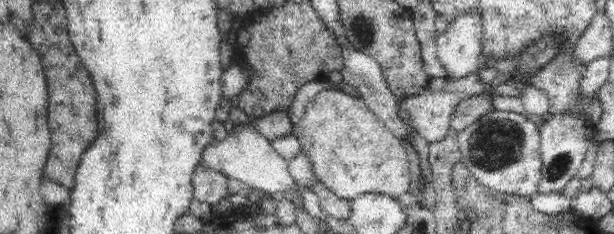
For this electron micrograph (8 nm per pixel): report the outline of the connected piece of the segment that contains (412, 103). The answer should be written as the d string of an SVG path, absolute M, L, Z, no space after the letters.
M481 53L481 56L479 56L479 65L471 74L465 75L463 78L446 77L446 83L442 89L427 88L421 94L397 99L396 105L399 110L409 112L409 124L427 140L428 144L442 141L448 136L451 115L462 100L473 95L482 94L485 90L491 88L491 83L479 81L479 73L477 73L486 65L486 61L485 54Z

